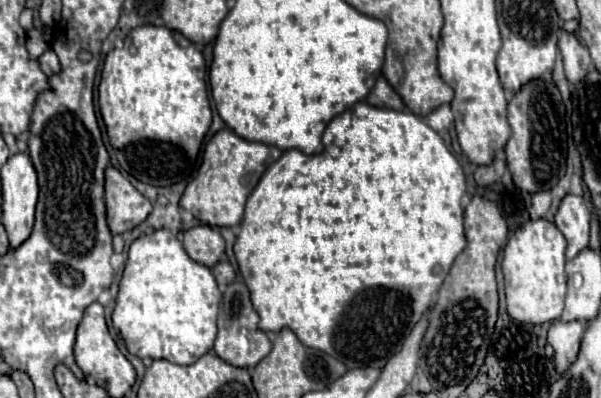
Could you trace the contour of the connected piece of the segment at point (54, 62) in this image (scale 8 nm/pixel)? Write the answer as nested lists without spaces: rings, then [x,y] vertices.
[[[46,50],[38,60],[40,60],[40,66],[42,66],[42,70],[44,70],[46,76],[54,76],[54,74],[60,72],[58,56],[56,56],[52,50]]]

